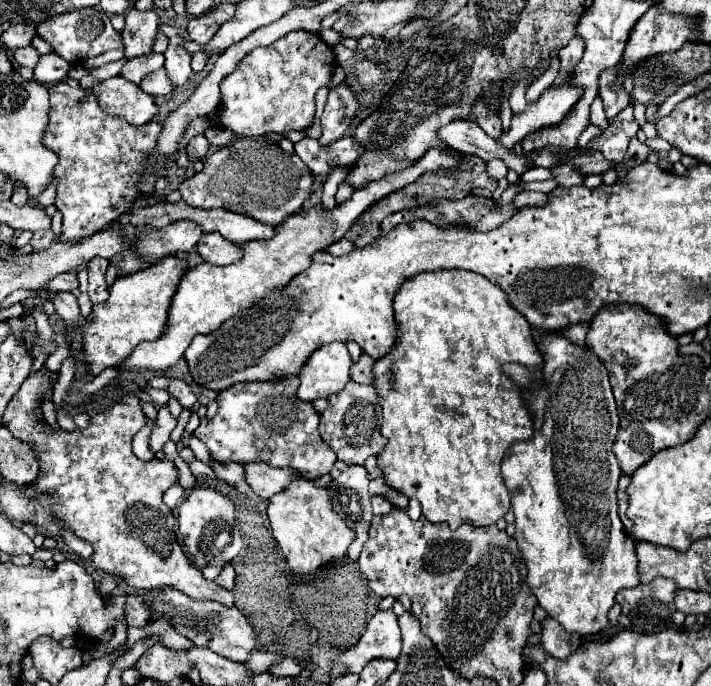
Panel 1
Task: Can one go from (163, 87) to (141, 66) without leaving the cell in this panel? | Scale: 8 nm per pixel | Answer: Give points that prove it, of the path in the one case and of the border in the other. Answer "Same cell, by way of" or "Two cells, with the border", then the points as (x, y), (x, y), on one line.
Two cells, with the border (140, 86), (146, 75), (164, 66)

